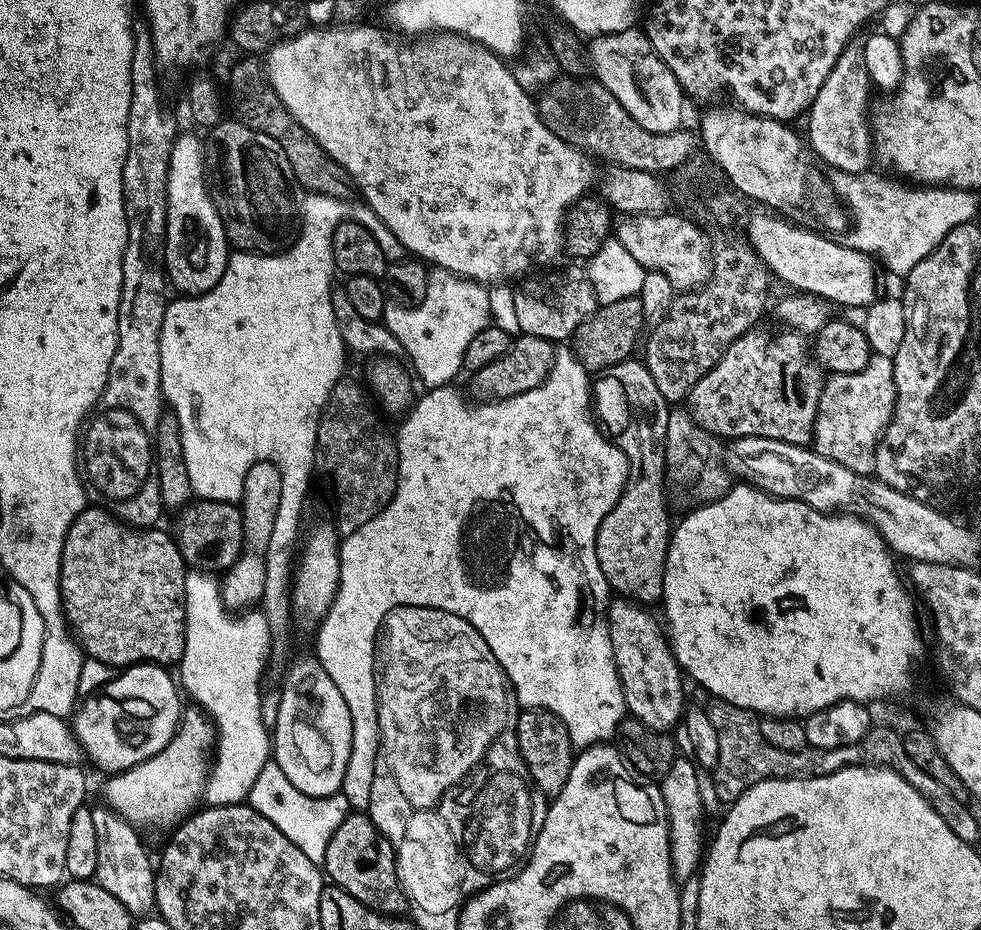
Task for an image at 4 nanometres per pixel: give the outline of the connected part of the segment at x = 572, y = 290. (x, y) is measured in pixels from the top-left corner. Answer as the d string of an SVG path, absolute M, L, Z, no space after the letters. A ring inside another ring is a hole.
M569 264L560 270L546 270L544 274L529 275L514 291L514 307L518 326L523 335L546 338L553 342L569 339L578 325L598 307L587 269L580 264Z

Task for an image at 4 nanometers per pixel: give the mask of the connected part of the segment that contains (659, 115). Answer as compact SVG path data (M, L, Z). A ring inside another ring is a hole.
M639 27L627 28L614 34L595 37L587 45L587 59L592 59L592 68L595 79L600 81L618 102L642 126L651 132L666 134L675 132L681 127L684 120L684 103L686 97L678 78L666 66L666 62L654 50L648 41L647 35Z

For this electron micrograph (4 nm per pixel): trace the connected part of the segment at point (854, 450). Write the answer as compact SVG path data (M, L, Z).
M873 353L867 366L852 374L831 373L819 395L813 428L813 451L854 470L871 475L876 467L876 447L893 414L896 401L892 357Z

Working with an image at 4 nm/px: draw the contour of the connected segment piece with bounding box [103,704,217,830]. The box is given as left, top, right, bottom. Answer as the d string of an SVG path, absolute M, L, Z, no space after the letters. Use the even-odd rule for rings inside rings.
M187 705L167 746L146 762L111 775L104 786L103 801L137 829L170 830L177 827L195 811L197 802L203 797L205 782L215 759L216 737L212 715L201 705Z

